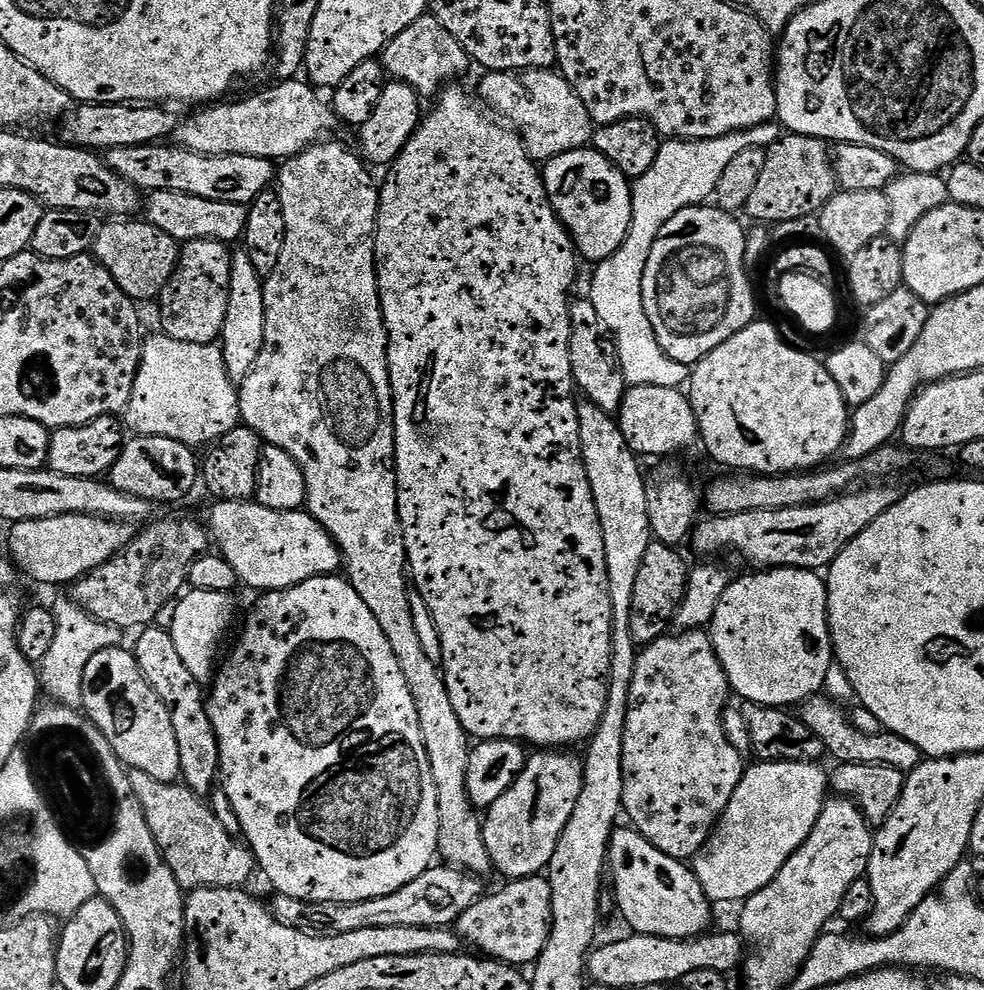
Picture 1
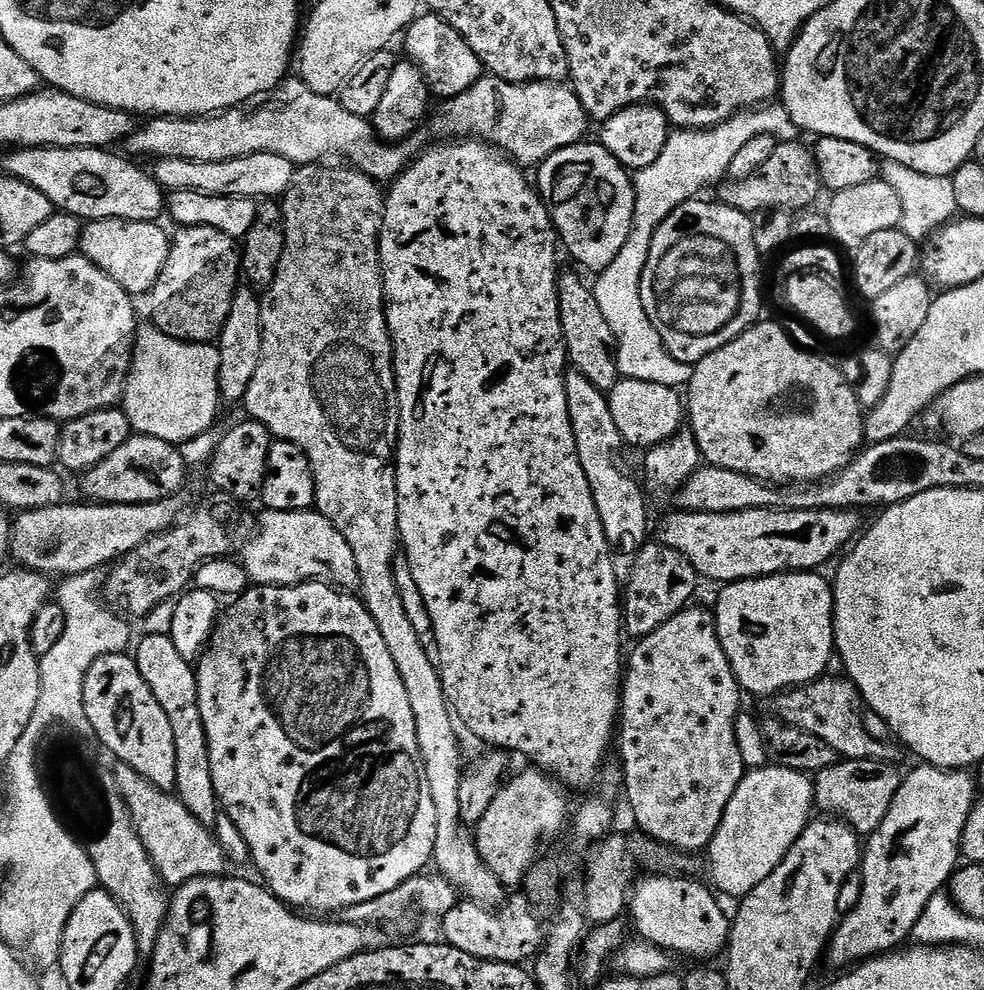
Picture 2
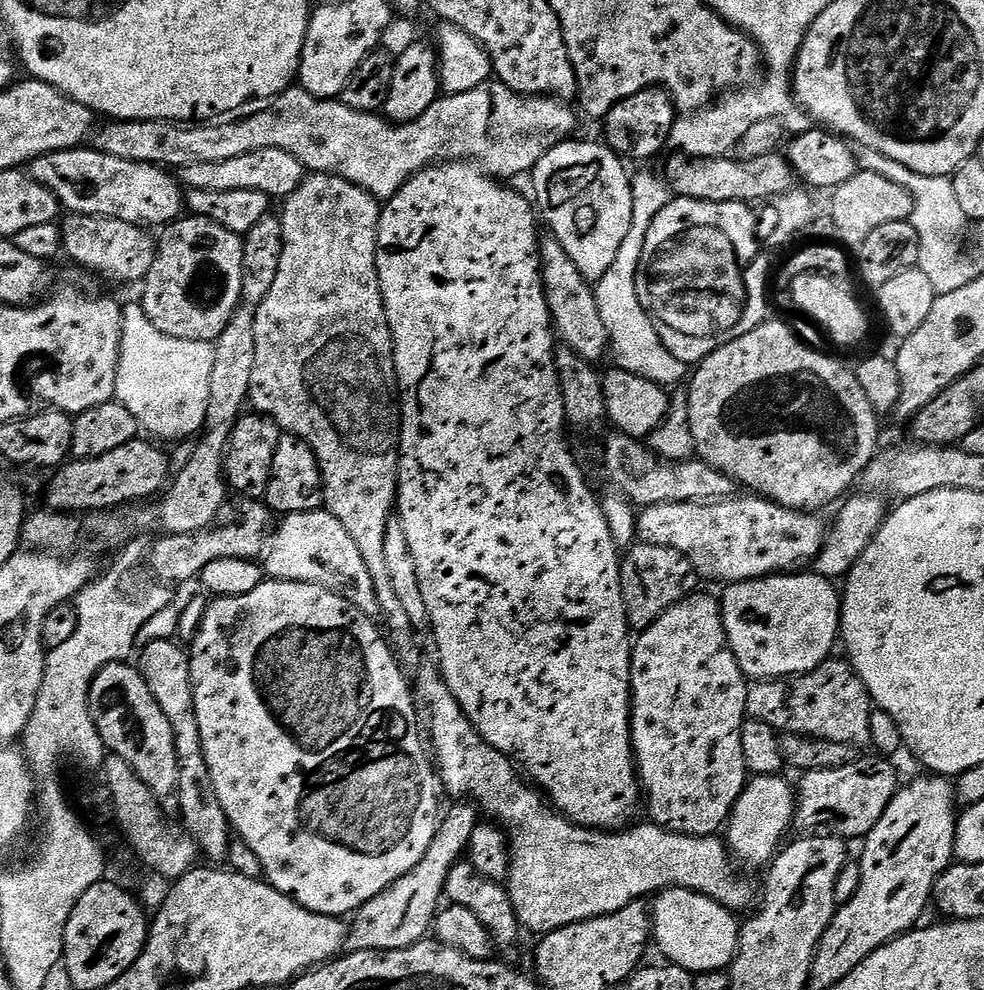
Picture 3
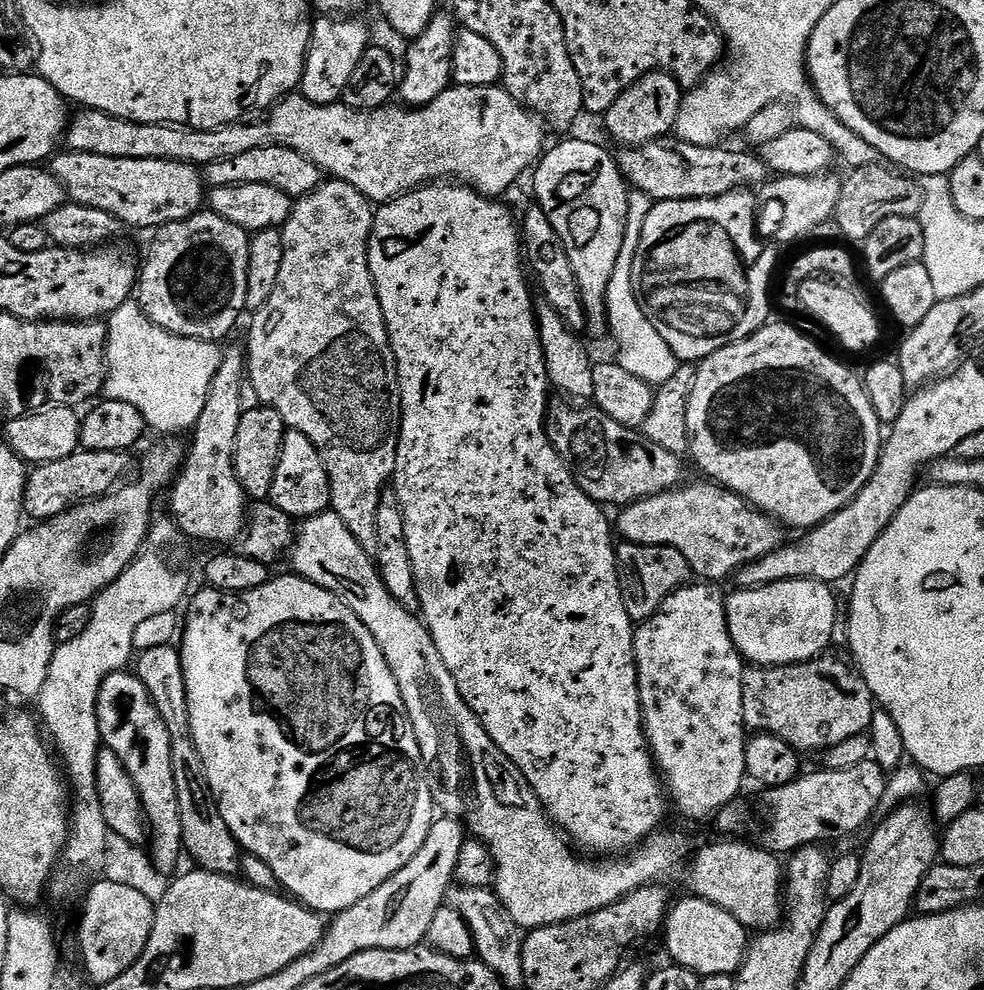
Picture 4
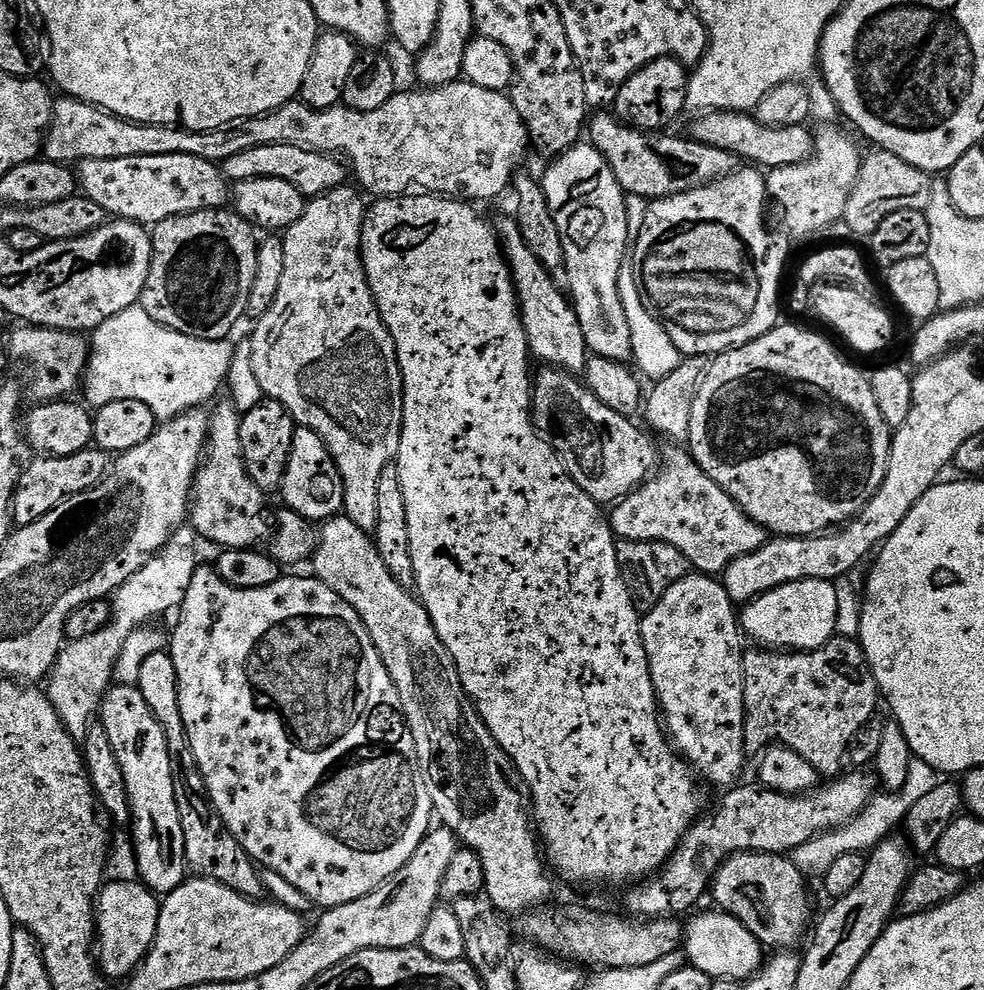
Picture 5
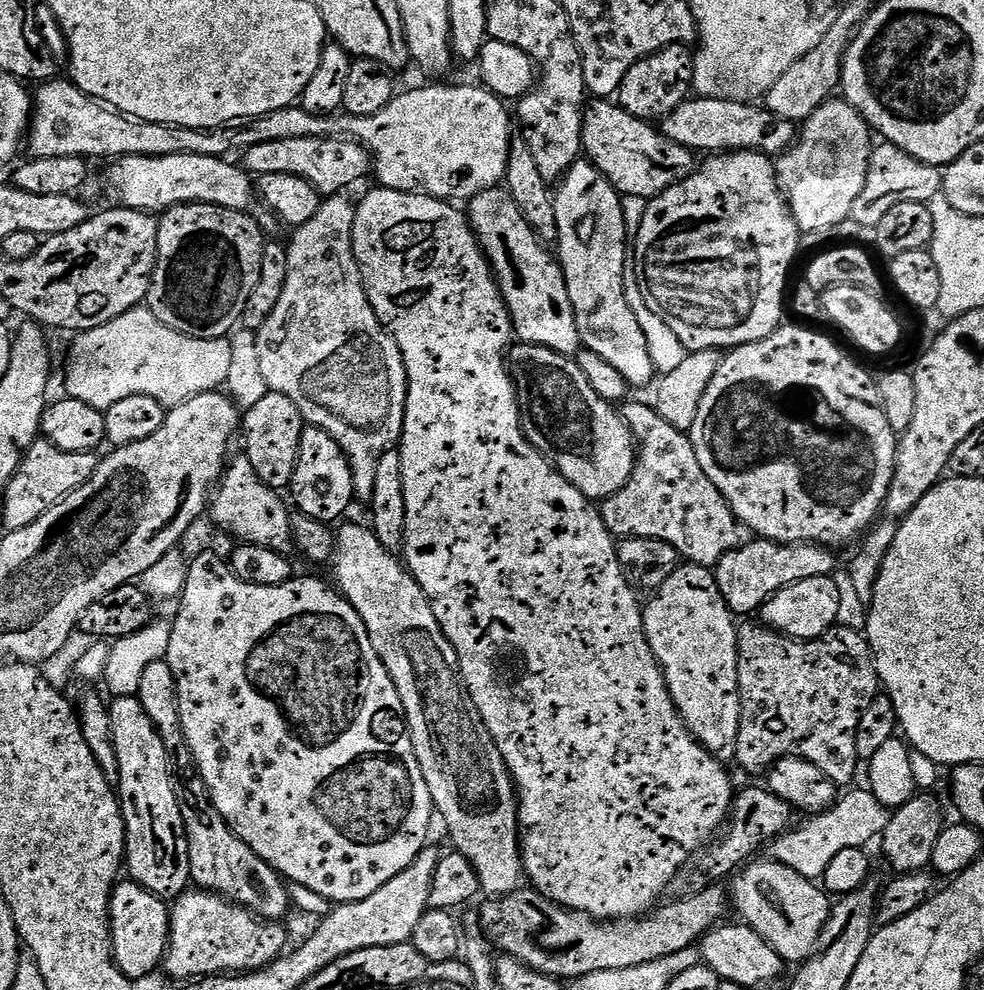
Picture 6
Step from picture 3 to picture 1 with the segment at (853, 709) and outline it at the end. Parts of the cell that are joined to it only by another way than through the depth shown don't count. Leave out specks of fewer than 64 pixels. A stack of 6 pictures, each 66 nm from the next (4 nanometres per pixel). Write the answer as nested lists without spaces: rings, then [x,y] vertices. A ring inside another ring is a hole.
[[[817,694],[810,700],[804,701],[799,709],[800,721],[818,738],[822,738],[825,753],[833,756],[833,761],[841,764],[861,764],[862,766],[894,766],[894,770],[902,773],[913,772],[920,765],[922,753],[914,742],[906,742],[906,738],[896,736],[894,733],[883,730],[878,734],[864,734],[855,728],[849,713],[839,703],[824,694]]]

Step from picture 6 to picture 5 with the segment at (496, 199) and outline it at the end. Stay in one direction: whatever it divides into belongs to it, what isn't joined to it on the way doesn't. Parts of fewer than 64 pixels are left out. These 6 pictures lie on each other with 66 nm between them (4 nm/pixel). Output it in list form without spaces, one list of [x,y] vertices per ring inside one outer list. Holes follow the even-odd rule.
[[[515,219],[495,221],[494,227],[504,261],[508,263],[516,287],[520,316],[524,320],[531,355],[537,361],[540,359],[541,365],[549,368],[560,368],[563,372],[573,374],[583,373],[590,353],[571,299],[565,293],[564,296],[560,293],[561,285],[553,280],[542,262],[538,262],[538,258],[530,254],[530,246],[526,246],[526,238],[522,238],[522,230],[516,225]]]

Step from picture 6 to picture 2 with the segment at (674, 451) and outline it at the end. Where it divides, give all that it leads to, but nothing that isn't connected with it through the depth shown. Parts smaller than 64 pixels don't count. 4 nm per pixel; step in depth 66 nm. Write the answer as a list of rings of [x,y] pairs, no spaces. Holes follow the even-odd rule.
[[[763,508],[726,514],[675,511],[661,522],[659,543],[678,550],[678,554],[686,554],[697,577],[717,580],[720,586],[737,580],[779,576],[781,572],[820,570],[831,556],[839,557],[861,531],[861,513],[846,508],[815,508],[805,512]]]

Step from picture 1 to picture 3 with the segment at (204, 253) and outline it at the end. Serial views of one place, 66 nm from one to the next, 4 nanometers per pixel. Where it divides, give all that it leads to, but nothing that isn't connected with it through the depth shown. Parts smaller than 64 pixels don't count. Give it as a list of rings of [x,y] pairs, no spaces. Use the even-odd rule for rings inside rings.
[[[191,214],[173,220],[158,236],[154,266],[142,281],[146,318],[162,334],[194,342],[215,342],[226,330],[226,322],[242,301],[242,250],[244,242],[236,232]]]

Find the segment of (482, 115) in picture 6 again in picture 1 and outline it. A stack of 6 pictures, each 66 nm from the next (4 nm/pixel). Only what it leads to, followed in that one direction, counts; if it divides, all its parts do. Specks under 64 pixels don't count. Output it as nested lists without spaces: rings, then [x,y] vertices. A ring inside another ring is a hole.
[[[530,68],[522,72],[485,71],[483,75],[480,92],[478,91],[479,99],[493,113],[501,112],[496,114],[519,131],[533,160],[547,162],[558,154],[591,145],[594,131],[592,115],[586,110],[582,98],[578,98],[568,79],[560,75],[559,71]],[[300,78],[280,80],[273,88],[236,100],[233,104],[218,102],[203,107],[189,120],[177,123],[174,140],[179,147],[203,156],[229,156],[242,154],[250,158],[266,158],[283,162],[307,150],[311,144],[321,143],[338,117],[332,105],[320,96],[313,85]]]

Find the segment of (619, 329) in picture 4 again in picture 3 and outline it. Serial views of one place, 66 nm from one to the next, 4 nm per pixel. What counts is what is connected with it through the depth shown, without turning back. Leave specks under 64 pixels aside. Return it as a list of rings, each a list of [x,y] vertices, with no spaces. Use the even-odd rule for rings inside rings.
[[[640,172],[631,177],[632,193],[634,194],[634,222],[630,222],[630,231],[618,250],[618,258],[610,265],[610,270],[595,281],[594,291],[598,310],[602,310],[602,322],[606,322],[610,356],[613,356],[615,367],[626,370],[630,374],[638,374],[642,378],[654,381],[661,386],[676,386],[686,376],[686,365],[658,338],[658,330],[654,330],[654,322],[642,310],[638,302],[636,275],[642,258],[642,246],[646,242],[646,234],[652,225],[652,219],[666,207],[670,199],[670,189],[659,175],[652,172]],[[657,176],[657,177],[656,177]],[[680,380],[680,381],[679,381]]]

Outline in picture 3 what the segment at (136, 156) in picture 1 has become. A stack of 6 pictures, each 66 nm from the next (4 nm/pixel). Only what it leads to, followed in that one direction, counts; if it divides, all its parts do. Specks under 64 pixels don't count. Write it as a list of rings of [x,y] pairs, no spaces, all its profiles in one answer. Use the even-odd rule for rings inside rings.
[[[254,150],[250,154],[242,154],[242,158],[229,158],[226,162],[198,162],[194,166],[179,169],[178,176],[189,189],[198,190],[258,190],[269,198],[287,198],[298,190],[306,175],[306,169],[294,154],[286,154],[286,150]]]

